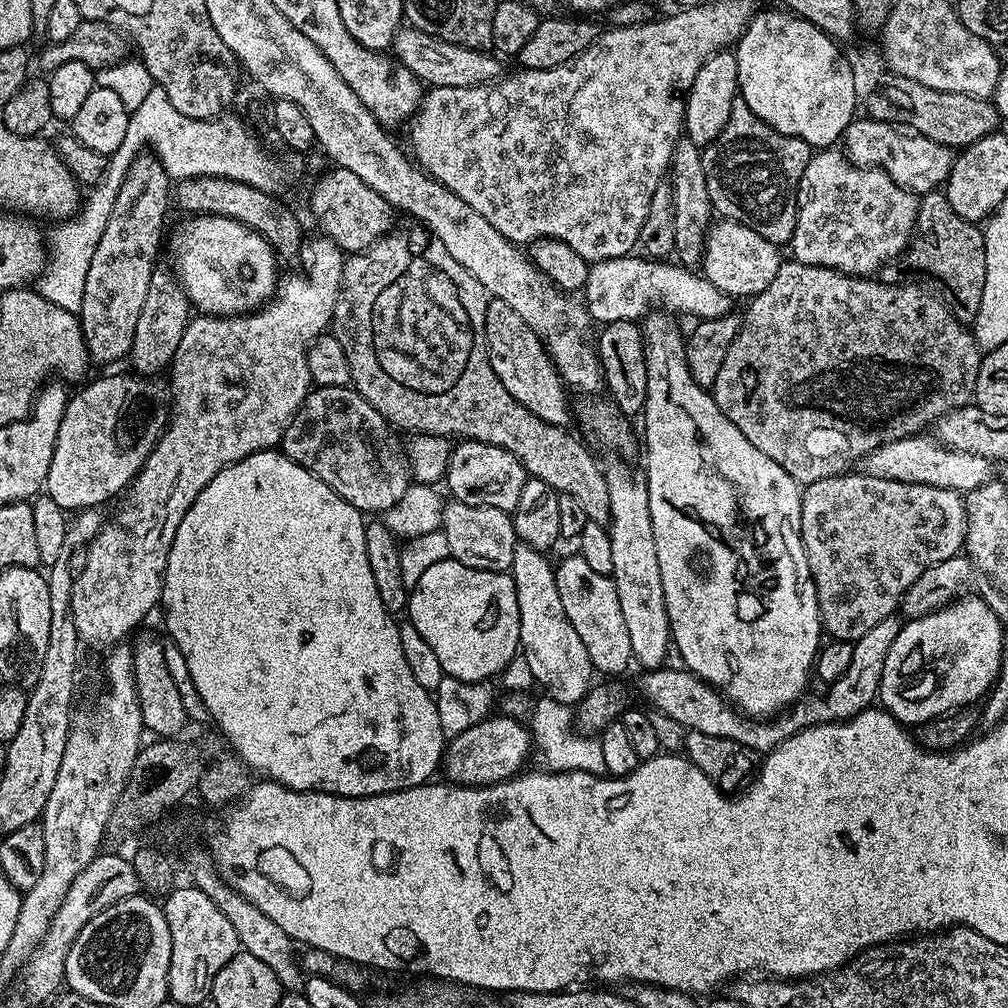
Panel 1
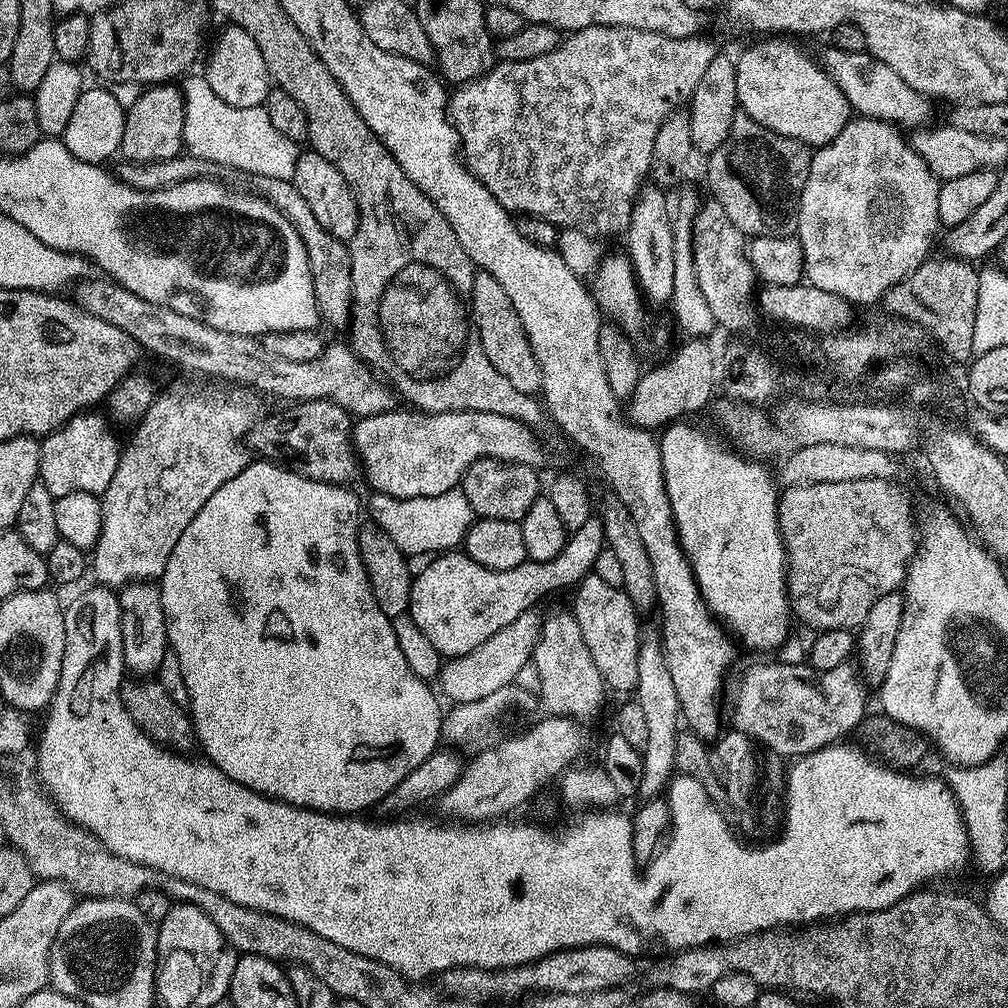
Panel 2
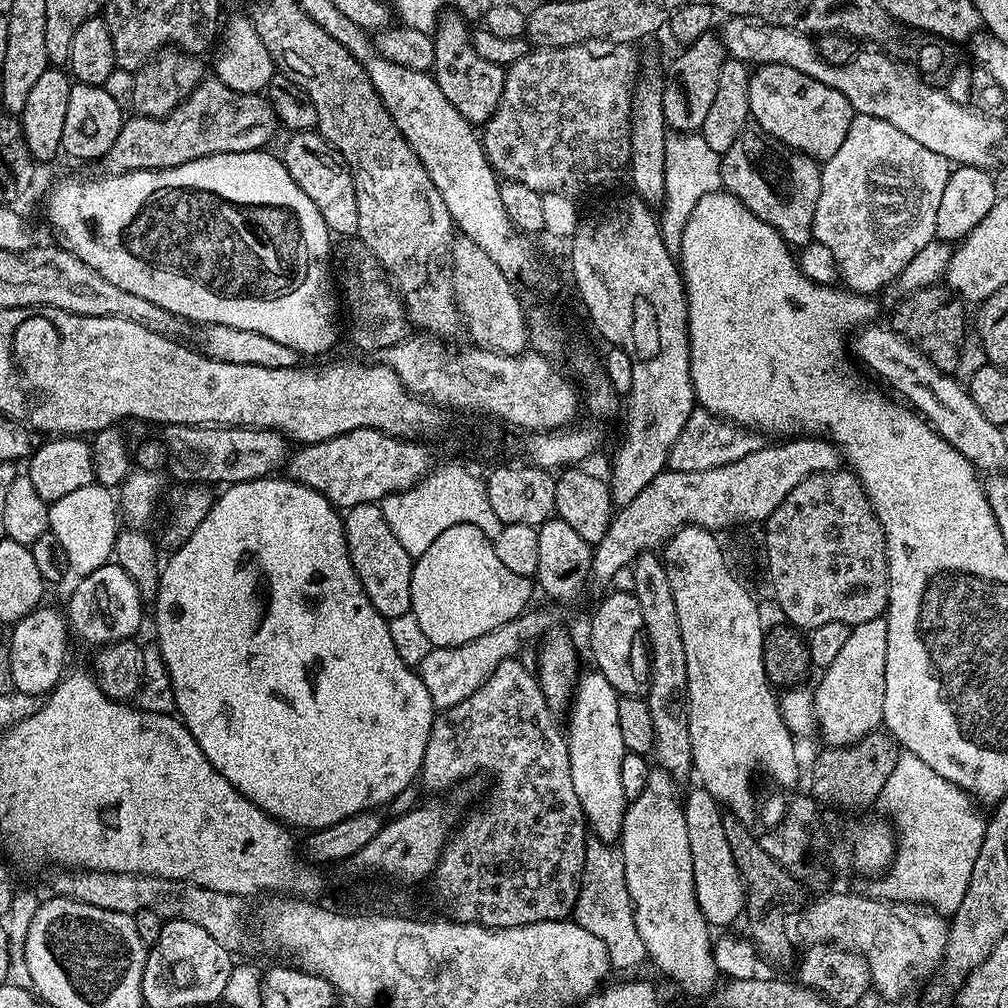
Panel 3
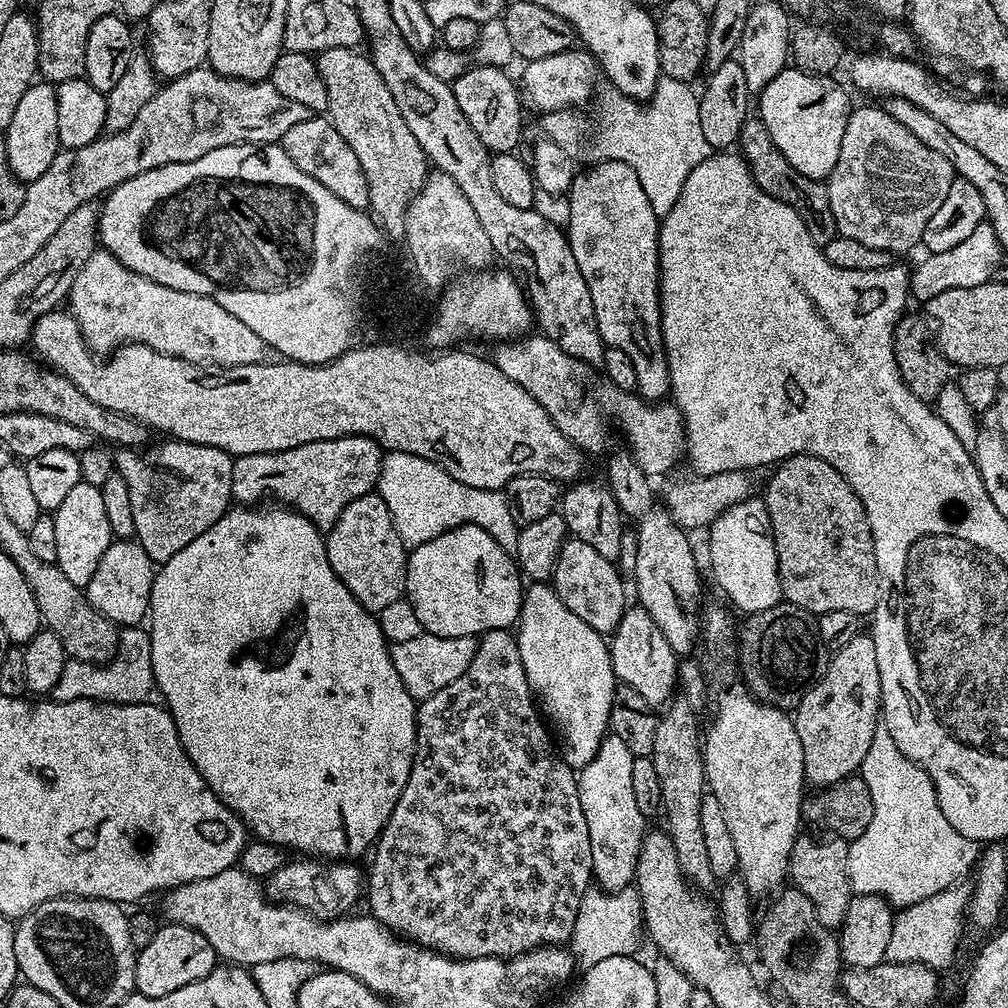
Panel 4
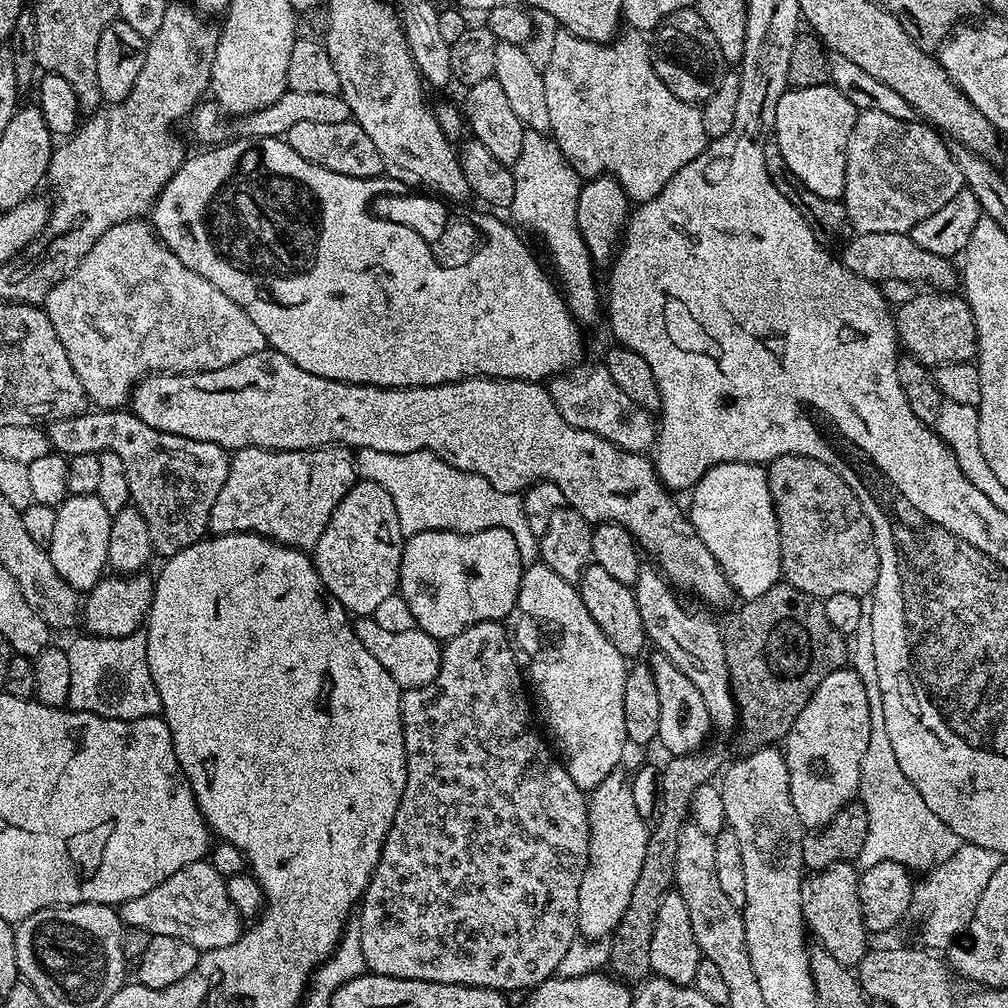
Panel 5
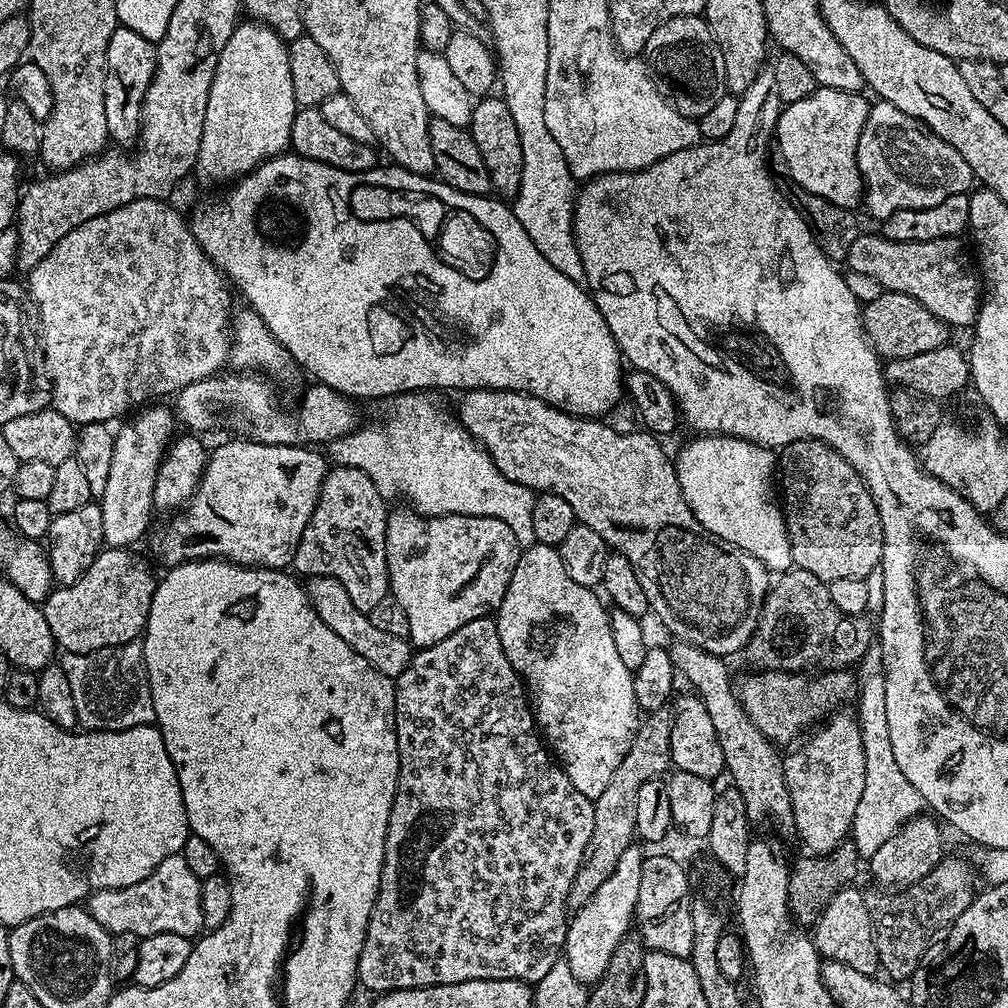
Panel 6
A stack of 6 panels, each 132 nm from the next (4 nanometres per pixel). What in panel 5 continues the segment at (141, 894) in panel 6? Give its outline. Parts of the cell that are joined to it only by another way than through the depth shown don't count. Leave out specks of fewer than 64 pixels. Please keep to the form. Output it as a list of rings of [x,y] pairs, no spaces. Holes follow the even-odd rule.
[[[207,859],[199,860],[166,878],[154,890],[119,905],[120,919],[153,936],[173,936],[209,952],[235,944],[242,936],[242,917],[227,892],[227,879]]]

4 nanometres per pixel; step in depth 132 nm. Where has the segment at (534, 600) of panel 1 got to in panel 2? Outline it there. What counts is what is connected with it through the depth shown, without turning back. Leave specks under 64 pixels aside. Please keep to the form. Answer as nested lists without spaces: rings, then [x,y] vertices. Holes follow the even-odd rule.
[[[571,611],[552,612],[543,617],[540,625],[540,637],[536,649],[532,652],[531,663],[536,664],[536,676],[540,679],[539,699],[544,699],[544,712],[553,716],[568,716],[572,720],[588,722],[588,719],[604,704],[606,689],[602,682],[602,674],[598,674],[598,666],[594,666],[594,658],[590,658],[590,649],[582,639],[582,629],[573,618]]]

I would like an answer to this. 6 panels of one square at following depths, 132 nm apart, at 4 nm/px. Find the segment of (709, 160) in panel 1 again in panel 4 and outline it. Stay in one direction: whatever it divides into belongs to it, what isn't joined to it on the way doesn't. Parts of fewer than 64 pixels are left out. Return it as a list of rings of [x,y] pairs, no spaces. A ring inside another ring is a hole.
[[[758,118],[745,120],[738,141],[739,155],[743,156],[752,172],[754,182],[758,182],[760,189],[790,206],[806,222],[806,230],[810,230],[810,238],[818,245],[825,245],[838,235],[834,222],[834,210],[830,210],[830,194],[824,180],[806,178],[806,174],[798,174],[790,162],[786,162],[786,154],[774,146],[774,138],[770,138],[770,130]]]

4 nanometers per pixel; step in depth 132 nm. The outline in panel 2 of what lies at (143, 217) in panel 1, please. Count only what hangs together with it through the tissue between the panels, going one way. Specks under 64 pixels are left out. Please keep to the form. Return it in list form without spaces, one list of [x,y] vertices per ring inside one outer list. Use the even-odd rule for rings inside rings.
[[[175,83],[145,87],[138,102],[124,113],[119,155],[133,164],[162,162],[181,155],[184,148],[184,94]]]

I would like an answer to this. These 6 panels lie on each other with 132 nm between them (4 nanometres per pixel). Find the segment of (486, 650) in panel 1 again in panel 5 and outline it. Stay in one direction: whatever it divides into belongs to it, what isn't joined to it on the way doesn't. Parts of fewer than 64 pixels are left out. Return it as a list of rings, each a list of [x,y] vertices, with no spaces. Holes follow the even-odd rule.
[[[496,528],[490,529],[488,552],[482,552],[481,533],[480,540],[440,540],[440,531],[407,537],[398,594],[410,606],[416,627],[441,642],[480,622],[480,612],[505,612],[511,617],[516,611],[513,596],[496,596]]]

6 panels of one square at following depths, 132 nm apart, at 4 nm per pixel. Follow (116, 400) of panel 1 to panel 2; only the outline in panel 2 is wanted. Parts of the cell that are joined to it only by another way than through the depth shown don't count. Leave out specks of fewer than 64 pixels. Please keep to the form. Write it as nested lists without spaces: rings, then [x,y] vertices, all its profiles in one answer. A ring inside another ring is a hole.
[[[89,410],[80,413],[73,420],[68,420],[57,432],[40,440],[40,475],[39,483],[50,490],[55,497],[85,491],[99,497],[110,486],[114,470],[118,470],[122,440],[112,433],[113,425],[107,415]]]

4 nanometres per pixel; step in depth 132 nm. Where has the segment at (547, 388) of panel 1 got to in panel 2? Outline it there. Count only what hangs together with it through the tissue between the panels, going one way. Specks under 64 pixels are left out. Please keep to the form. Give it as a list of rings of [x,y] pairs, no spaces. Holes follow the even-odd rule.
[[[476,272],[472,287],[472,315],[476,329],[482,342],[482,350],[486,350],[486,358],[490,358],[490,366],[507,378],[514,390],[522,390],[529,394],[540,392],[542,370],[538,370],[538,362],[534,358],[534,350],[530,350],[530,342],[524,333],[522,322],[510,302],[506,298],[506,290],[494,282],[489,272]]]

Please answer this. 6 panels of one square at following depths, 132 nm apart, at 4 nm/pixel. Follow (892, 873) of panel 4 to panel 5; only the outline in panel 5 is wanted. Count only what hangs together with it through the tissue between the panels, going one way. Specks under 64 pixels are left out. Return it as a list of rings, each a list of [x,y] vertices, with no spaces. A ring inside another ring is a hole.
[[[871,595],[860,597],[860,601],[862,619],[854,633],[853,640],[856,641],[853,644],[851,641],[850,644],[850,664],[862,678],[862,686],[866,686],[866,698],[870,702],[870,743],[866,745],[860,771],[858,800],[866,806],[868,833],[858,857],[858,864],[861,869],[870,869],[875,866],[872,856],[876,856],[876,852],[884,856],[884,852],[892,852],[892,848],[900,848],[900,844],[916,844],[916,840],[920,840],[920,844],[924,844],[924,840],[928,840],[928,844],[936,844],[928,860],[944,863],[955,855],[962,841],[954,830],[944,832],[944,828],[940,828],[940,823],[933,819],[932,808],[922,802],[922,794],[914,790],[910,778],[902,774],[900,760],[894,758],[894,746],[890,746],[890,734],[886,734],[886,710],[882,710],[882,686],[878,686],[878,666],[874,662],[874,602]]]

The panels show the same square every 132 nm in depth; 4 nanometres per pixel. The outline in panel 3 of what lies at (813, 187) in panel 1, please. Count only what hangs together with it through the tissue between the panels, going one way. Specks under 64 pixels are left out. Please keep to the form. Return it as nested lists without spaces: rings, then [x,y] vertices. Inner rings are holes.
[[[853,115],[850,130],[846,130],[846,139],[842,141],[842,146],[838,146],[837,152],[829,160],[823,161],[820,170],[818,206],[814,210],[814,226],[812,227],[813,241],[822,246],[830,246],[830,252],[836,259],[836,271],[845,289],[855,290],[860,294],[872,294],[875,293],[875,288],[884,288],[887,284],[889,287],[900,277],[902,270],[906,270],[906,264],[910,262],[910,258],[914,258],[914,254],[918,254],[918,250],[922,250],[922,246],[926,246],[931,240],[936,239],[938,206],[942,202],[942,193],[946,191],[946,182],[951,173],[950,161],[942,158],[942,154],[934,154],[934,150],[926,150],[926,146],[914,142],[914,138],[902,134],[902,130],[890,126],[890,122],[882,122],[882,118]]]

